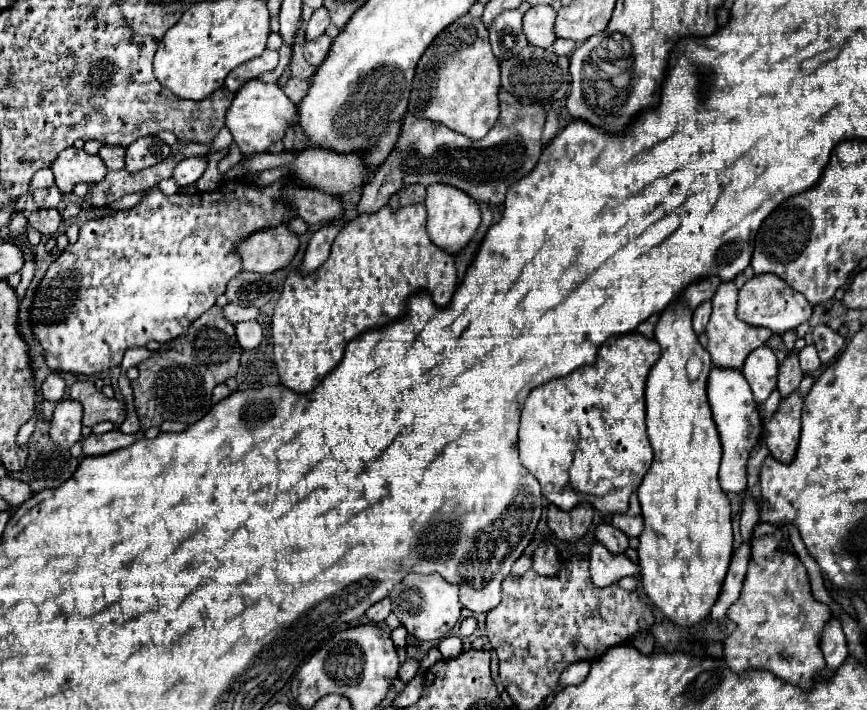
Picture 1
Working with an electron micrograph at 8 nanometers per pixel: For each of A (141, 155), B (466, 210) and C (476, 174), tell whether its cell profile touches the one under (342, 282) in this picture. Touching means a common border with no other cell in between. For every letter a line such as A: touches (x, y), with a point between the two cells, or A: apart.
A: apart
B: touches (430, 236)
C: touches (374, 211)

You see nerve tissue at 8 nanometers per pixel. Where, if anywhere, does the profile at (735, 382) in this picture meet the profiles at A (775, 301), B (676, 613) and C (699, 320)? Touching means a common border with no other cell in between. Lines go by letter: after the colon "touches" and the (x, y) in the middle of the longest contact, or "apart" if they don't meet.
A: apart
B: touches (716, 431)
C: apart

